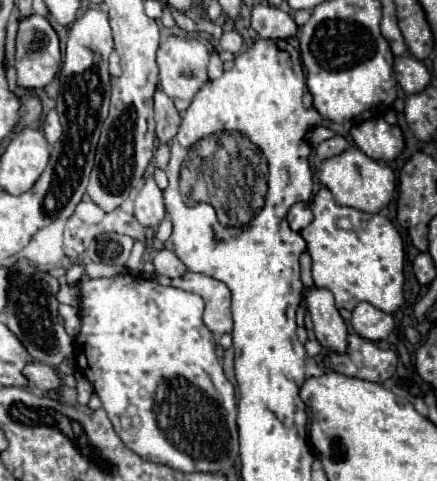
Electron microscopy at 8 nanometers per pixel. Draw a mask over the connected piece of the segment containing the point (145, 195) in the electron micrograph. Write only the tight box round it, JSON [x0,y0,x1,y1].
[135,177,165,227]

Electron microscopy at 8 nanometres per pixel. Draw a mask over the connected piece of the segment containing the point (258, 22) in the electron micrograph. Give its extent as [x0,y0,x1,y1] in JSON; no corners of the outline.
[251,5,297,39]

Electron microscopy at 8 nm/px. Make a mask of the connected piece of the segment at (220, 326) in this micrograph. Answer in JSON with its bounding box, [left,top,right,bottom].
[171,273,233,337]

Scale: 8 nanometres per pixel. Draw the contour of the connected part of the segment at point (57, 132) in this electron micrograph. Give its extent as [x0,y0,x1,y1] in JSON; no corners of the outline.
[43,109,61,145]

